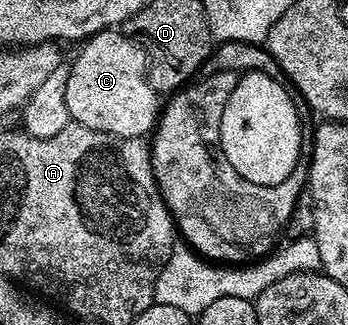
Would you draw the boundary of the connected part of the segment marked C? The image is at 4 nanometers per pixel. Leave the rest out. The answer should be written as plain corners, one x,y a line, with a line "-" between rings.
108,28
106,30
99,31
98,34
91,35
78,47
79,55
75,59
70,59
69,62
69,80
65,80
65,108
69,108
69,116
71,122
84,126
85,128
93,128
97,132
105,132
106,134
112,134
113,136
121,136
122,138
143,138
150,135
156,128
157,119
161,111
161,98
149,84
147,79
147,57
145,52
141,48
141,44
137,44
127,34
124,34
122,29

